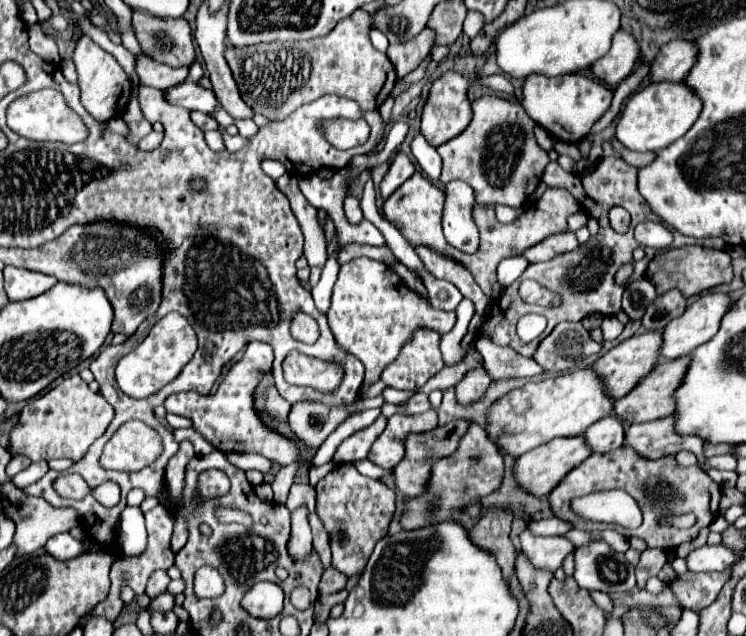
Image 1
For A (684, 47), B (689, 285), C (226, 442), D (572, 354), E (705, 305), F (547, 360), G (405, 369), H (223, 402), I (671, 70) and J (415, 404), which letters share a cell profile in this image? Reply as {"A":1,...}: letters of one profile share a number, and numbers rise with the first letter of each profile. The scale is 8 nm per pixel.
{"A":1,"B":2,"C":3,"D":4,"E":5,"F":4,"G":6,"H":3,"I":1,"J":7}

